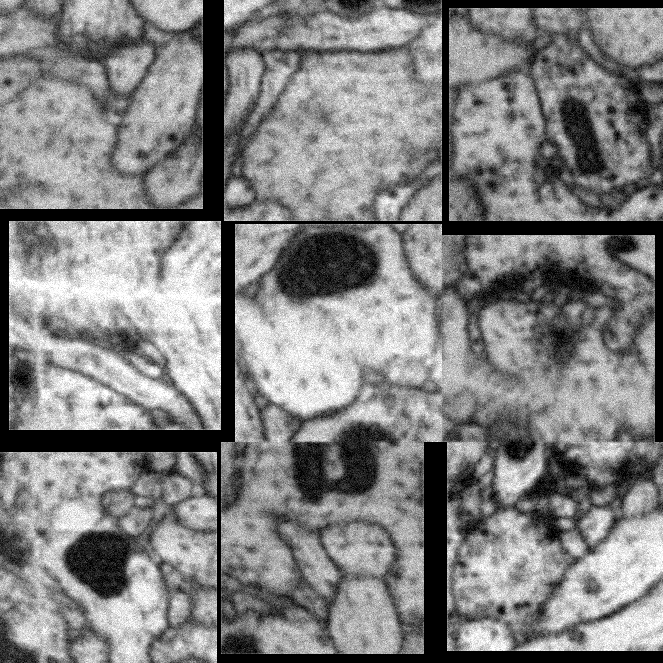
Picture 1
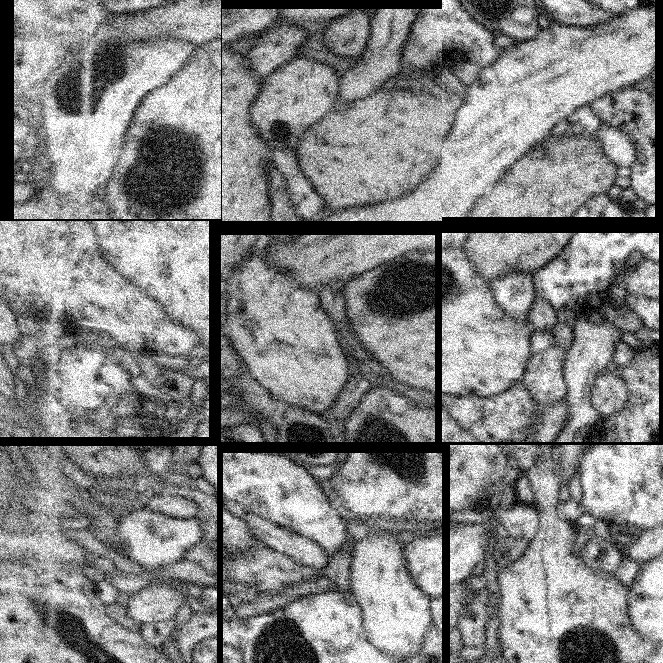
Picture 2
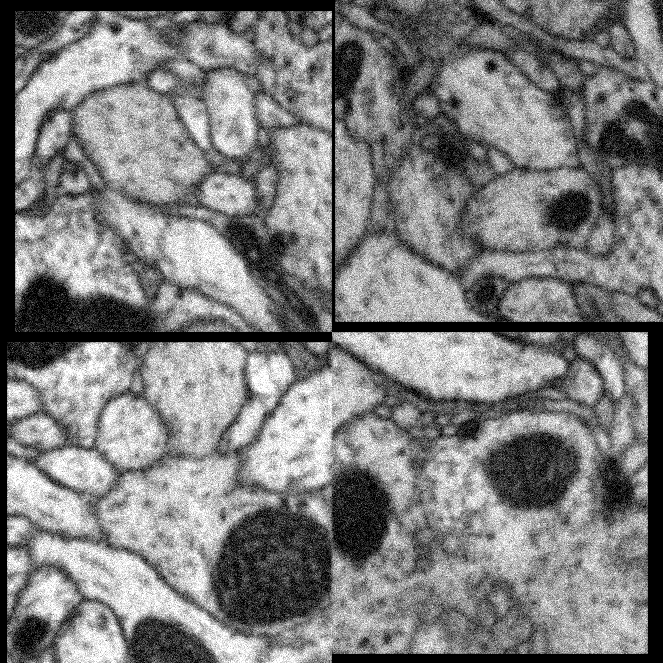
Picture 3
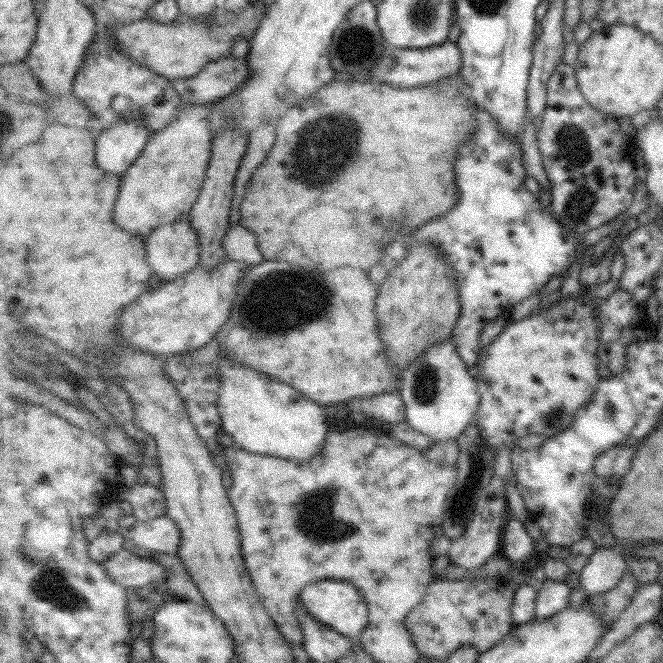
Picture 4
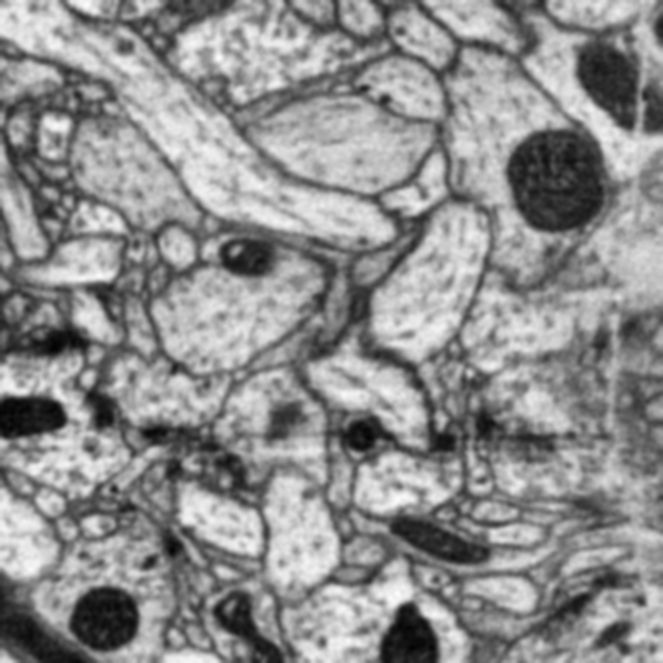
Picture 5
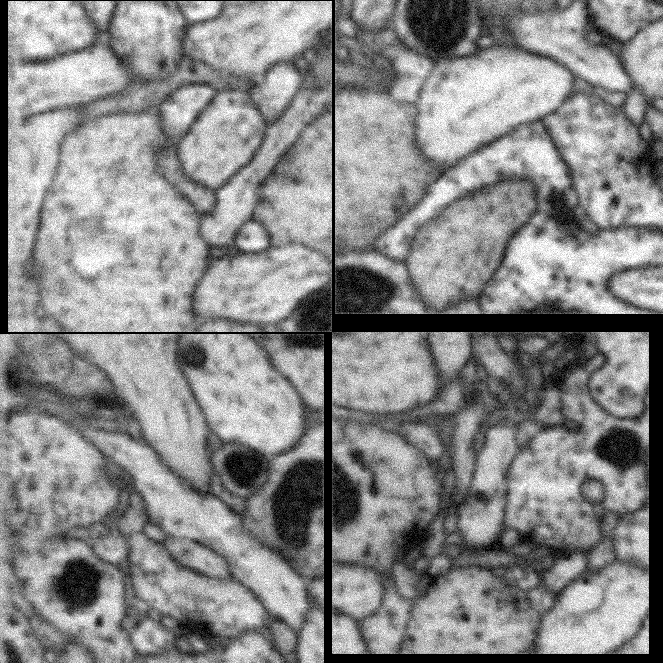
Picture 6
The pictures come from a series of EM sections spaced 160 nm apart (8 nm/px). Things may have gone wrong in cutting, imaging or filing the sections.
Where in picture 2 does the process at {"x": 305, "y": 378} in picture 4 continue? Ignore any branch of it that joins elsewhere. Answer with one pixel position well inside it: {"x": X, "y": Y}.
{"x": 427, "y": 317}

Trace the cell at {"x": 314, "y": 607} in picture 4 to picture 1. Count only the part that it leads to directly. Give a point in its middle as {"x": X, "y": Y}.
{"x": 361, "y": 548}

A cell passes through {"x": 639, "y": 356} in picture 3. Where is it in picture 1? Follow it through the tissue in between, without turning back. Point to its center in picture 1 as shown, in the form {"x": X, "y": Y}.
{"x": 89, "y": 651}

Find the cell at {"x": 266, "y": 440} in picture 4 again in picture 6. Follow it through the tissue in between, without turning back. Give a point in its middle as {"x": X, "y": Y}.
{"x": 248, "y": 402}

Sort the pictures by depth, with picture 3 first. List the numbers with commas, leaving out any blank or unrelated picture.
3, 5, 2, 6, 1, 4

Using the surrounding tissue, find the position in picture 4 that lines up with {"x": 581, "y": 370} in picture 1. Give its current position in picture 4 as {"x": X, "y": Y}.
{"x": 584, "y": 396}

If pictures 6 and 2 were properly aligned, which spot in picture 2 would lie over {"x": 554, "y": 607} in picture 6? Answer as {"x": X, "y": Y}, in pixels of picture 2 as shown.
{"x": 625, "y": 589}

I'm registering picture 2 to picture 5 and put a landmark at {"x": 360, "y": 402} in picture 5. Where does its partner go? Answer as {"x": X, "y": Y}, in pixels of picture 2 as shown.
{"x": 322, "y": 417}

